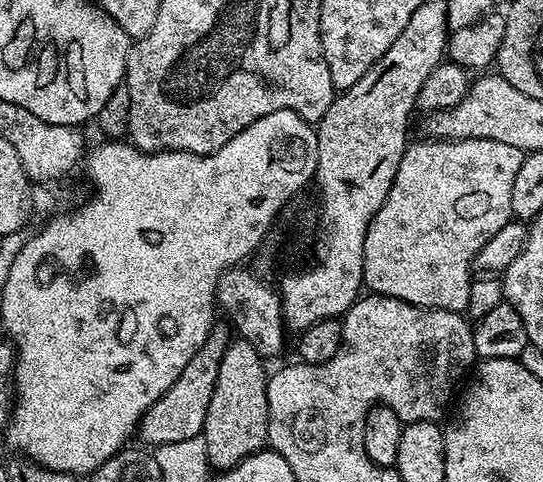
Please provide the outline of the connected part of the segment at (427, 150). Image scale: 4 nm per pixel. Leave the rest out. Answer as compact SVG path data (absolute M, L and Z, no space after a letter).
M425 139L425 144L409 143L404 150L404 157L398 166L398 174L390 186L390 194L384 205L378 210L378 214L370 222L366 242L364 243L364 284L369 293L377 296L393 296L399 300L410 302L414 306L423 308L441 308L451 312L463 313L468 307L470 298L470 286L474 279L472 259L513 219L510 206L510 190L514 190L514 178L518 178L518 170L522 166L525 153L518 146L506 146L506 142L494 142L493 140L433 140Z

